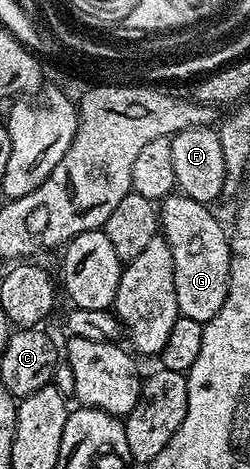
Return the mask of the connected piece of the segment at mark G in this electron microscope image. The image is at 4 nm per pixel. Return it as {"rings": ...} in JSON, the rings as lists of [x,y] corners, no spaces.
{"rings":[[[182,195],[162,198],[158,206],[161,236],[169,243],[169,251],[173,255],[173,283],[177,291],[177,307],[182,316],[194,321],[208,322],[221,311],[221,303],[225,303],[225,295],[229,287],[231,274],[231,242],[228,230],[211,214],[208,206]]]}

